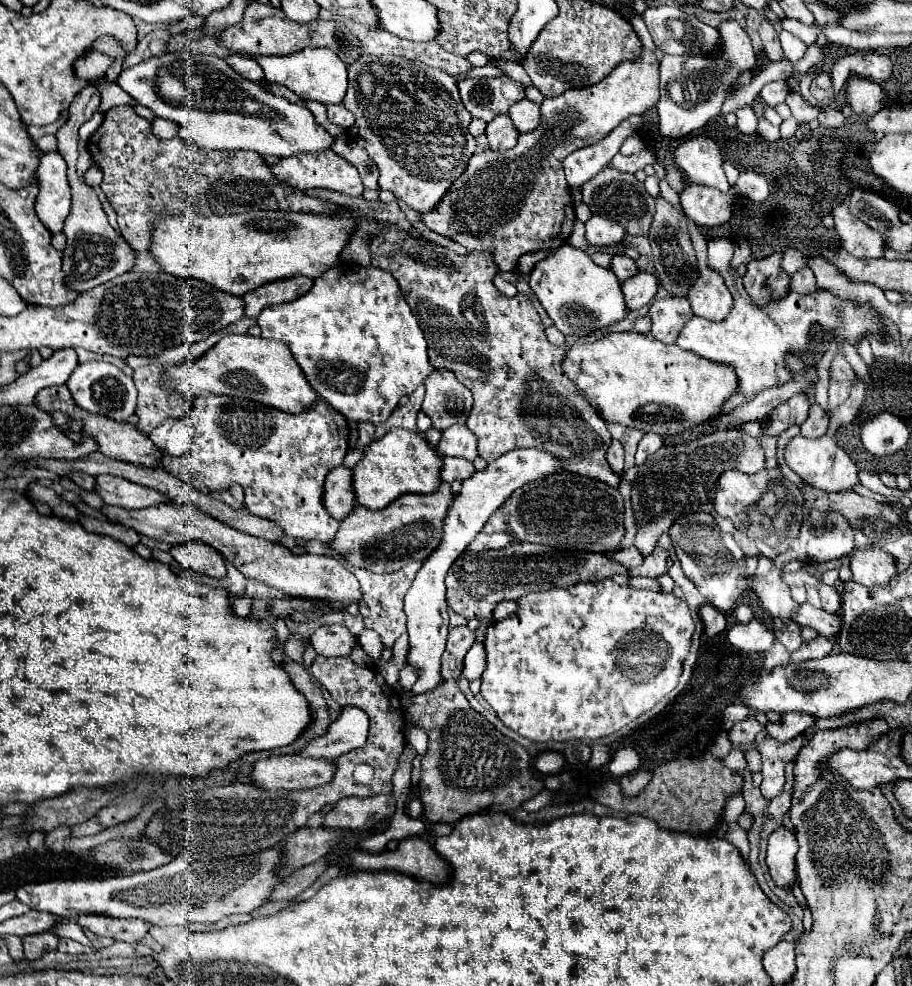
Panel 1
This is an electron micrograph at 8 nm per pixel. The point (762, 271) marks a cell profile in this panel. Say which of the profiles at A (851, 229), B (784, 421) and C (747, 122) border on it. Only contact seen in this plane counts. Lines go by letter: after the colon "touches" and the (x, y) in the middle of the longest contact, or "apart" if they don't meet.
A: apart
B: apart
C: apart

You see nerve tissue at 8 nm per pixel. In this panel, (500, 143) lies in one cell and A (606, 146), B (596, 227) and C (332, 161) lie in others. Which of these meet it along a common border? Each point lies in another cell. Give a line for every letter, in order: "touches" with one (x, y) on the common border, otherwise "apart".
A: apart
B: apart
C: apart

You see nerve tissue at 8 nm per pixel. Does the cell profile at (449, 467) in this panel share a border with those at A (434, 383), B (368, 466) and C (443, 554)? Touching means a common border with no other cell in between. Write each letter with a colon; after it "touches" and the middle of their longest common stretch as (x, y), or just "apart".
A: apart
B: touches (440, 468)
C: touches (469, 477)

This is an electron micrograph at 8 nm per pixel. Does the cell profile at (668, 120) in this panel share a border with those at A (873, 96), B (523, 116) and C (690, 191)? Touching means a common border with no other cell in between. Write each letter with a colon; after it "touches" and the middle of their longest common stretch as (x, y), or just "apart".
A: apart
B: apart
C: apart

